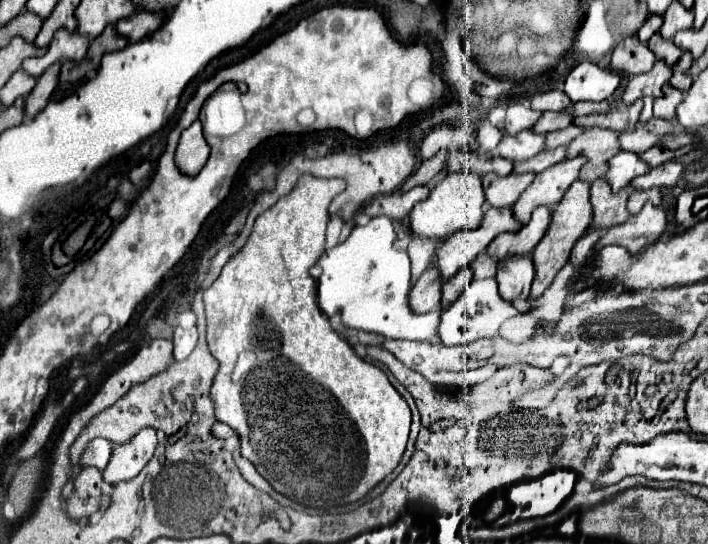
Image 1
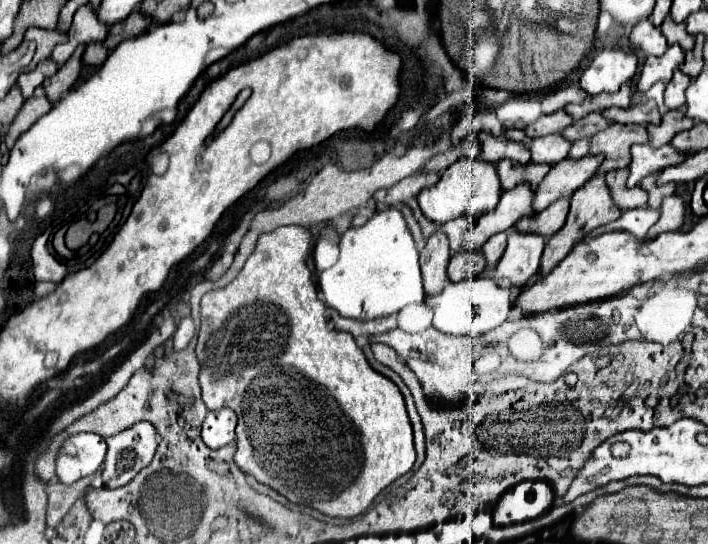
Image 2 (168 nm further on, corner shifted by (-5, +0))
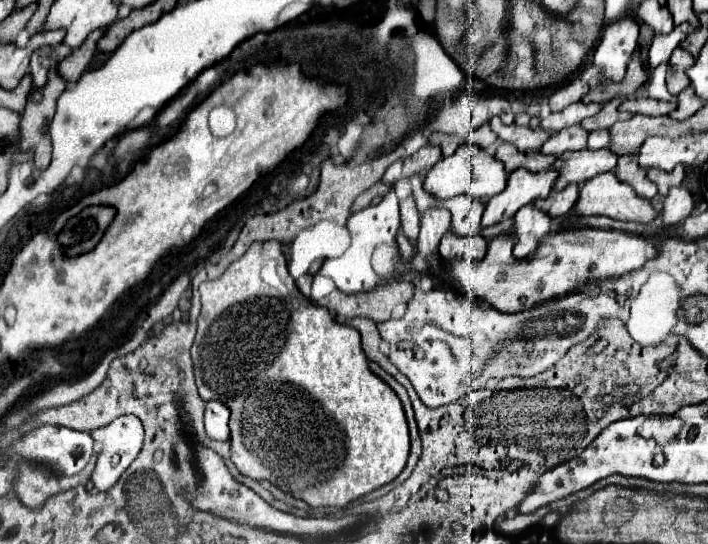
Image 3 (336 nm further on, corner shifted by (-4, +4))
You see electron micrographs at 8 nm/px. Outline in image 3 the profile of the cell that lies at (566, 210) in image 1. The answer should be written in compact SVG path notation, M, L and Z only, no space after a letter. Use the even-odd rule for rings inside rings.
M603 172L591 180L587 180L581 186L581 194L579 200L573 208L573 212L577 216L609 216L615 220L623 220L623 222L637 222L637 224L651 224L659 212L651 206L649 200L637 196L633 192L633 188L629 188L629 184L619 182L615 172Z

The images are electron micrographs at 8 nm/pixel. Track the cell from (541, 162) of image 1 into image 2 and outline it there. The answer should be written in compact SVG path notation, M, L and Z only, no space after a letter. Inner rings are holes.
M586 138L572 142L570 152L568 152L568 158L582 158L582 156L586 156L586 154L588 154L588 140L586 140Z

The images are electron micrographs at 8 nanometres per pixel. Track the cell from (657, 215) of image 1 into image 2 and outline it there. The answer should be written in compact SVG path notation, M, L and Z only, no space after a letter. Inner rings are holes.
M668 196L662 200L660 206L660 220L648 230L646 238L652 240L662 232L670 232L670 230L678 230L684 222L684 202L678 196Z

